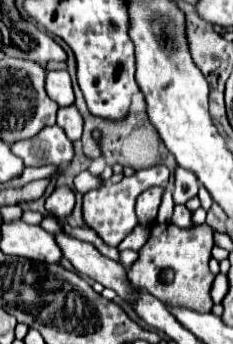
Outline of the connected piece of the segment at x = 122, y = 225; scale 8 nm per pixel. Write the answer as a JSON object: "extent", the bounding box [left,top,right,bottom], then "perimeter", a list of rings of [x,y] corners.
{"extent":[83,164,169,246],"perimeter":[[[157,164],[153,168],[137,170],[133,176],[123,178],[119,184],[107,182],[99,190],[91,190],[83,196],[83,218],[89,228],[93,228],[109,246],[117,246],[125,236],[133,232],[137,226],[137,216],[135,216],[135,200],[137,196],[151,188],[151,186],[167,186],[169,180],[169,170],[163,164]]]}

